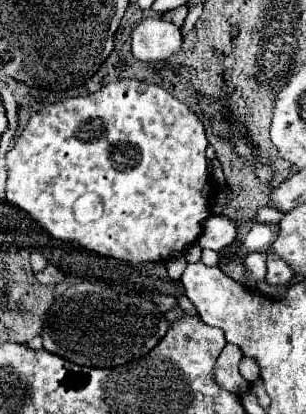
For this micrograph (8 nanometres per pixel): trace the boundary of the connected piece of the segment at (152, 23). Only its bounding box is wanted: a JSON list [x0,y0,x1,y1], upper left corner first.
[131,19,181,61]

